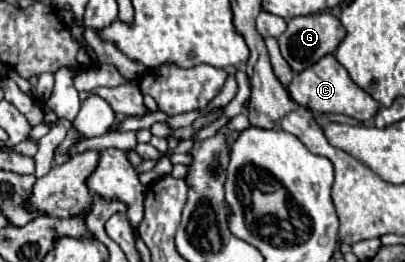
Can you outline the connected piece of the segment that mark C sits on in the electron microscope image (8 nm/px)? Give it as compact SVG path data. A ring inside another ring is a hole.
M332 54L324 56L316 64L308 66L304 72L298 72L288 86L288 92L296 104L300 104L312 112L346 114L346 116L352 116L360 122L370 120L378 110L378 102L350 80L348 72L338 64L338 60Z

